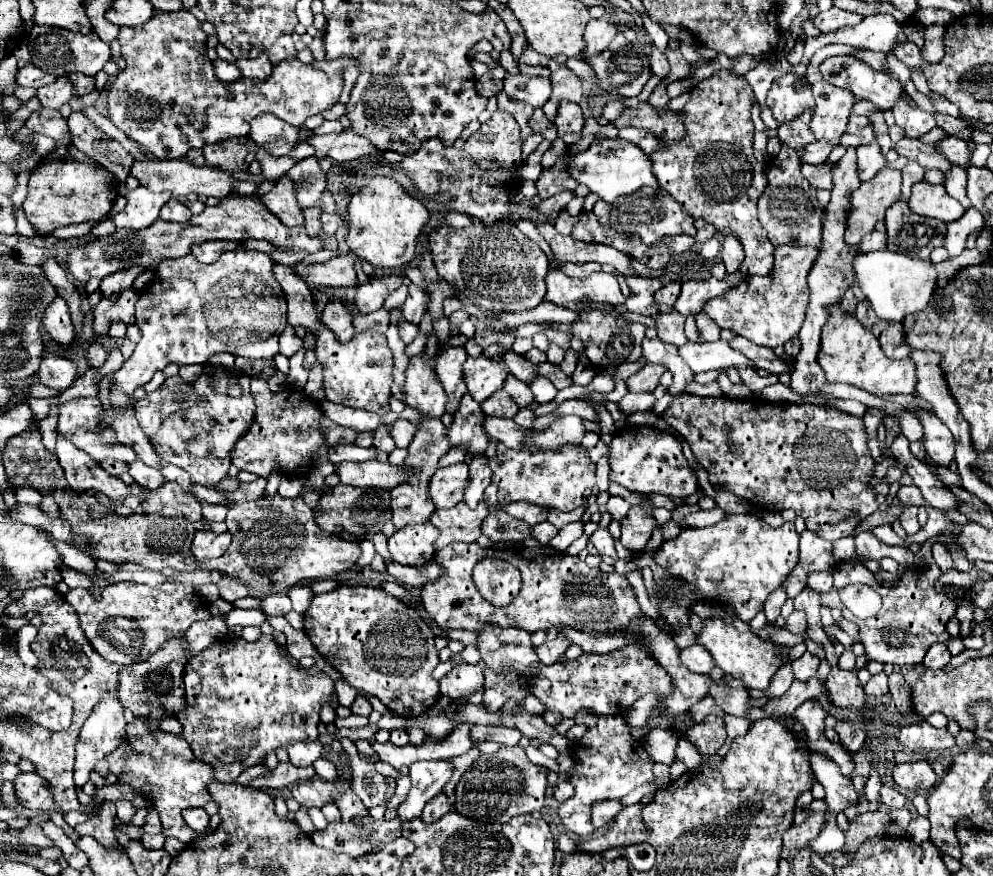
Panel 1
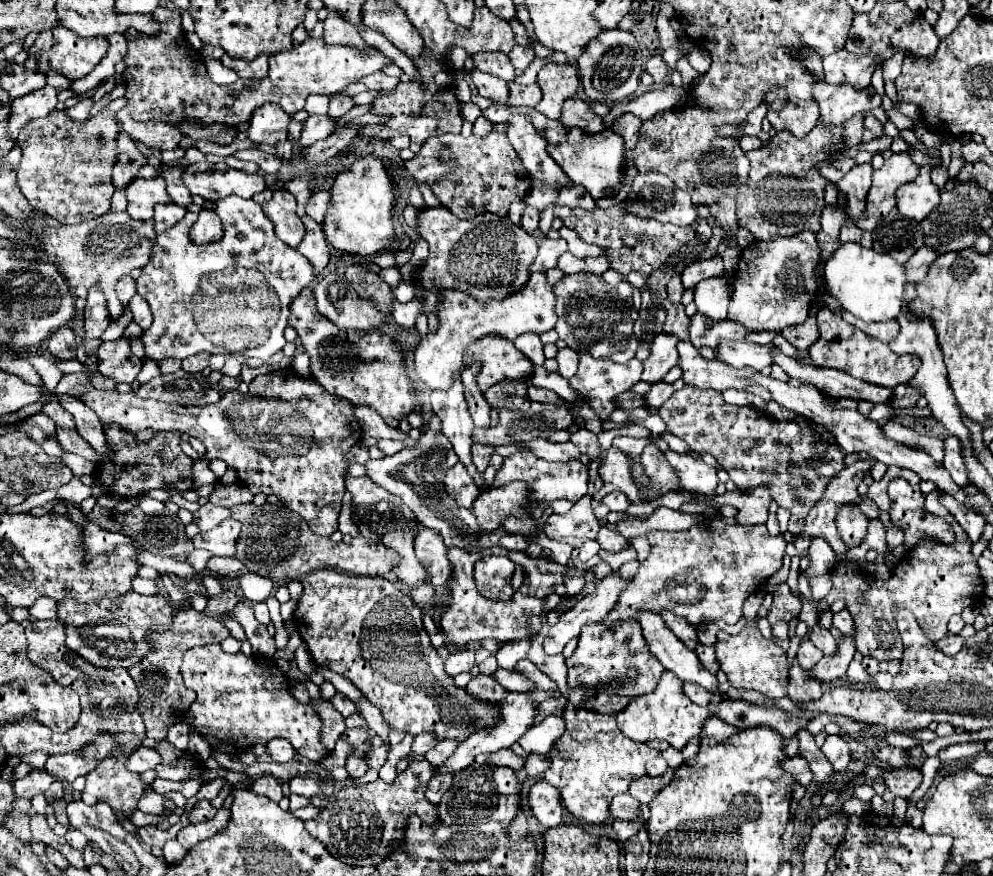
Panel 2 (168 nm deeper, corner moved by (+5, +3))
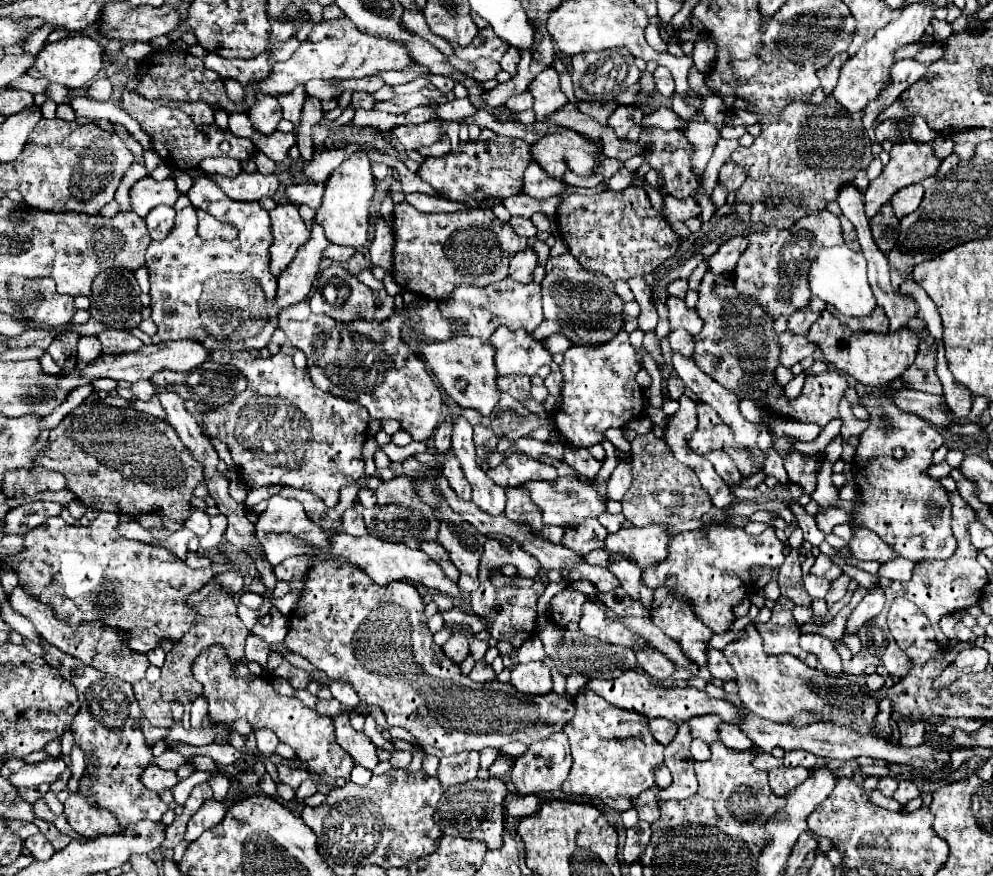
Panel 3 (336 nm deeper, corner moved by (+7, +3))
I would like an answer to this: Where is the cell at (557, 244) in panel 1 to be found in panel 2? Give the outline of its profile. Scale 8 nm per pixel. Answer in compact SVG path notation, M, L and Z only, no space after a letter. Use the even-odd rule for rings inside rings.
M546 235L538 237L538 255L532 263L532 271L548 271L558 265L558 257L568 251L568 243L564 239L550 239Z

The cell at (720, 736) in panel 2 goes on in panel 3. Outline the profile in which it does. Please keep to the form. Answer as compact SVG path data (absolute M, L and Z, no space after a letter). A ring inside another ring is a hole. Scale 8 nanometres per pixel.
M720 723L720 737L722 737L722 743L730 749L738 749L738 751L754 749L754 743L738 729L736 723Z

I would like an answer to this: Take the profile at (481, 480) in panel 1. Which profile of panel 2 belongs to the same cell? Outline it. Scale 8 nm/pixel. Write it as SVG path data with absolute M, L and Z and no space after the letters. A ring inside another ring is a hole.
M474 445L474 447L472 447L474 467L478 467L478 473L480 473L480 475L484 475L484 471L486 471L486 467L488 467L488 461L490 461L488 455L492 455L492 453L494 453L494 451L492 451L490 445Z

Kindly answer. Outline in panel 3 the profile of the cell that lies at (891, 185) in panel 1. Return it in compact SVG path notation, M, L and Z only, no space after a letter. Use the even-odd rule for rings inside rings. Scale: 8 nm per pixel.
M904 139L900 143L894 143L892 149L890 149L890 163L884 167L884 171L880 173L878 179L874 179L868 189L866 189L866 195L864 195L864 205L866 205L866 215L868 219L872 219L880 207L890 201L890 197L902 189L902 187L908 187L912 183L920 183L928 177L934 177L940 169L940 163L942 159L934 153L934 143L922 143L922 141L912 141L912 139Z

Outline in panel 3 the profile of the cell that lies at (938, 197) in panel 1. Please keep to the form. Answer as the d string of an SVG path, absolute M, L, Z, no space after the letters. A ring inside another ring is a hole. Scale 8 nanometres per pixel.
M920 183L896 191L896 195L892 195L892 199L890 199L892 209L894 209L894 215L898 219L902 219L904 215L916 211L918 205L920 205L920 201L922 201L922 195L924 195L924 189L922 189Z

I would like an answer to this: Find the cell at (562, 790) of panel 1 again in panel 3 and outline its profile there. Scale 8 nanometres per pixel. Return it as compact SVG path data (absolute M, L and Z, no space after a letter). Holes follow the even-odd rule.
M508 793L506 797L506 813L510 817L524 817L524 815L532 815L540 809L542 805L542 797L538 795L512 795Z

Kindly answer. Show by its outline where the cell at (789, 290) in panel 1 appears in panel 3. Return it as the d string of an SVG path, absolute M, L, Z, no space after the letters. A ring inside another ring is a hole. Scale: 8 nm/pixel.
M828 209L810 213L794 223L788 231L780 231L776 227L766 227L760 233L750 233L750 247L740 257L734 279L736 289L742 295L750 295L756 303L772 317L792 315L794 311L806 307L810 303L810 289L808 289L808 267L816 257L816 251L822 247L842 245L842 229L840 219L830 213Z

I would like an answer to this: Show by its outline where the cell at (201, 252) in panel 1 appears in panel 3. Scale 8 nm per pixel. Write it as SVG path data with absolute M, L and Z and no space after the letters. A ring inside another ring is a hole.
M198 209L198 235L202 239L234 239L236 227L228 223L220 223L216 217L208 215L208 211Z

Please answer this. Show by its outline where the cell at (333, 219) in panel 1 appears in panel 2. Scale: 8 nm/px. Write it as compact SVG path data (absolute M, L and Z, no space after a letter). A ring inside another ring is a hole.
M316 189L312 199L310 199L310 217L316 219L318 223L322 223L322 219L326 217L328 207L330 207L330 191Z

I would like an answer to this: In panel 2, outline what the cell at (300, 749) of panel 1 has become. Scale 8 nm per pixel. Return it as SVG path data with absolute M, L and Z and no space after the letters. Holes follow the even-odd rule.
M272 739L270 743L266 743L266 749L272 763L288 763L296 757L294 747L286 739Z

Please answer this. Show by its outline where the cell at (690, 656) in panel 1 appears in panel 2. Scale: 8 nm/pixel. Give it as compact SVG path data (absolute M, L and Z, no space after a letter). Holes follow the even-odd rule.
M698 645L696 647L696 655L698 655L698 659L700 659L700 663L702 663L704 669L714 671L714 673L720 669L718 661L716 661L716 655L714 655L714 647L710 647L710 645Z

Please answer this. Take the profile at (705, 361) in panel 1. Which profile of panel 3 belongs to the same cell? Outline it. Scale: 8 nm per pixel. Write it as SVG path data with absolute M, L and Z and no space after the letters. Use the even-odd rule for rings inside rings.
M784 331L780 335L780 347L782 347L780 363L784 367L792 367L794 363L802 361L804 357L814 355L814 351L816 351L816 343L810 343L802 335L792 335L790 331Z

